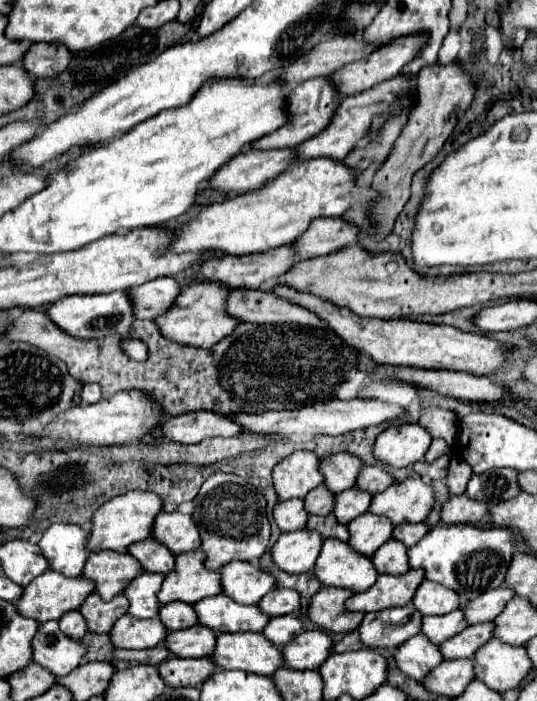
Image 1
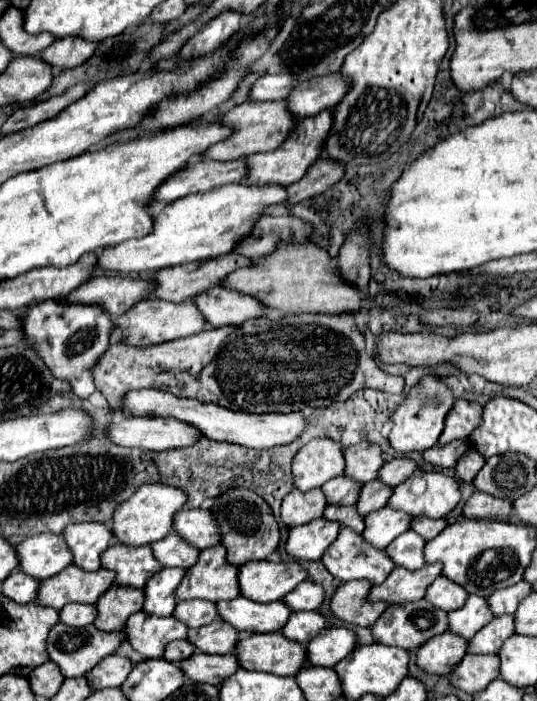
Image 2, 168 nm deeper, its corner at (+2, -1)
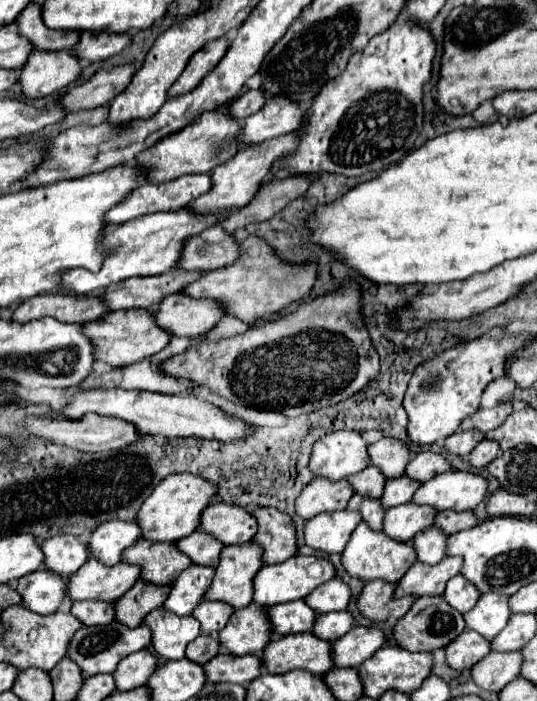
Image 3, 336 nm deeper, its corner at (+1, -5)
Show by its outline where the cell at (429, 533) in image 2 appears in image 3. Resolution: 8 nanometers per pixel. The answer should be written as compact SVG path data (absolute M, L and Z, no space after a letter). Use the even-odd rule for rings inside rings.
M443 511L443 513L437 513L435 515L435 521L433 525L437 529L441 529L445 535L451 535L451 533L457 533L457 531L463 531L463 529L469 529L477 523L475 515L471 511L463 511L463 513L455 513L455 511Z

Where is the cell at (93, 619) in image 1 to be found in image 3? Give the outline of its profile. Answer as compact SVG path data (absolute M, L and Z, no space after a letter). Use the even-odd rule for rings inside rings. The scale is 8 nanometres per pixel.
M137 581L121 599L115 601L115 621L127 627L139 627L141 619L149 611L161 607L167 593L169 587L153 587Z

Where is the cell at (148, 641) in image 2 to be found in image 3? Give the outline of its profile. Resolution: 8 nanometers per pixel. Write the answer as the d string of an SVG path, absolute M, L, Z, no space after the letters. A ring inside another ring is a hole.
M165 609L151 611L143 625L151 631L151 645L163 659L183 659L185 647L199 635L199 621L191 615L177 617Z

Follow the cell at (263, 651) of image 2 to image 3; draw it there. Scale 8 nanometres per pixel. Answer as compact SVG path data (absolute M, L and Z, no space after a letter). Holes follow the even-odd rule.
M311 633L275 637L263 649L261 663L269 673L305 669L309 673L323 675L333 667L331 645Z

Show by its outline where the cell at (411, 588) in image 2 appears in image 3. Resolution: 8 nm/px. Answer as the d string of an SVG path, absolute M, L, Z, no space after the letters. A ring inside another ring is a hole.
M445 557L437 565L423 565L413 563L409 571L399 579L393 597L423 597L423 595L441 595L445 589L445 583L455 577L461 569L461 559L457 557Z

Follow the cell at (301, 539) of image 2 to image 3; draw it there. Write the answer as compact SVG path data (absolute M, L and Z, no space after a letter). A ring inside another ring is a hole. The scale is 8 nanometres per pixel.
M357 511L321 513L305 523L305 545L323 553L341 553L359 521Z

